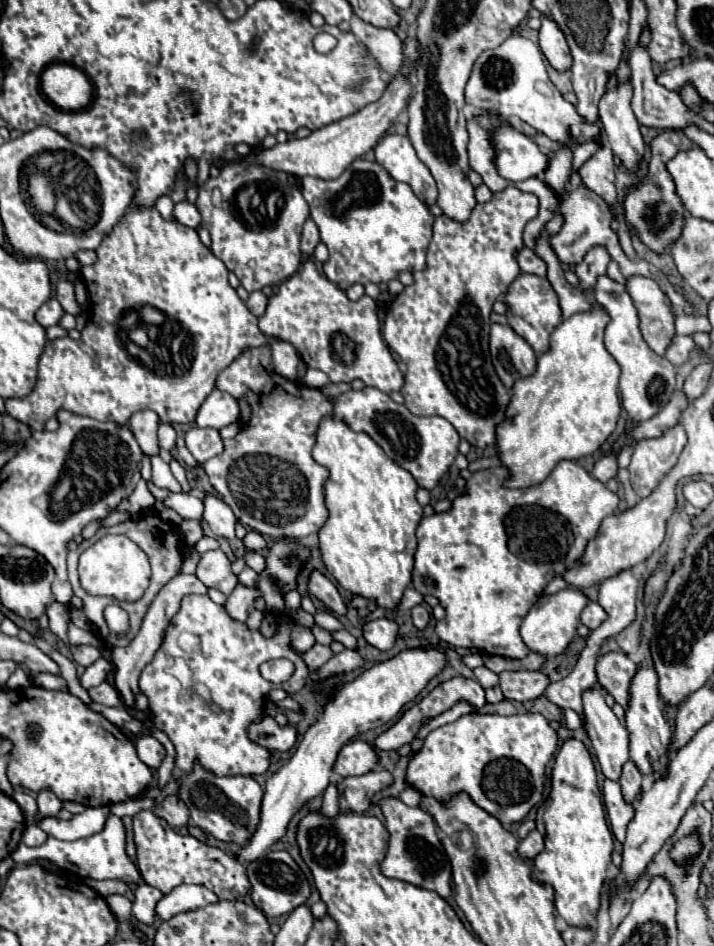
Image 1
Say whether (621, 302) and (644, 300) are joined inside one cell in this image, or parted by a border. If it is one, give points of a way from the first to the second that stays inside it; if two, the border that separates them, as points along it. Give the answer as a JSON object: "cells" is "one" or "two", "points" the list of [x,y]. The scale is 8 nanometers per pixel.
{"cells":"two","points":[[625,284],[631,299],[633,299],[633,303],[635,303],[635,307],[637,307],[640,330],[645,343],[647,343],[653,353],[664,356]]}

